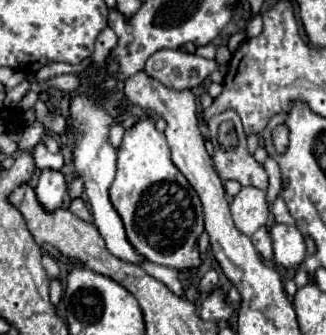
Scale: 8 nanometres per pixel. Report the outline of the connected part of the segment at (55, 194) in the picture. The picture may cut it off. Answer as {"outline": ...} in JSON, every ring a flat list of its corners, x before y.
{"outline":[[44,170,38,180,38,186,36,186,36,198,38,198,40,206,46,212,54,212,54,210,62,208,64,194,66,194,64,176,54,170]]}

